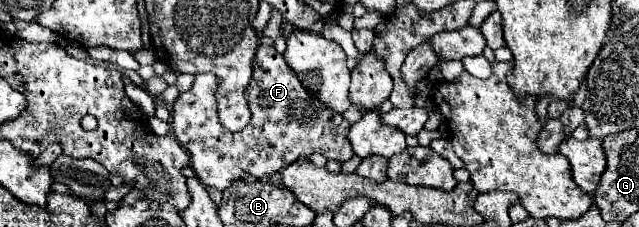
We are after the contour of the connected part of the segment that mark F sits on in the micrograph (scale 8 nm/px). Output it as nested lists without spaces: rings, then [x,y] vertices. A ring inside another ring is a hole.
[[[261,45],[253,57],[253,77],[245,89],[251,121],[239,133],[231,133],[219,125],[209,111],[209,87],[199,89],[199,81],[209,81],[209,75],[195,75],[193,87],[181,93],[173,103],[171,119],[175,139],[191,155],[189,165],[195,171],[195,177],[207,187],[225,191],[229,183],[241,179],[245,171],[263,179],[311,153],[321,153],[333,161],[349,161],[353,157],[347,139],[349,123],[341,115],[333,115],[333,111],[323,111],[321,103],[305,93],[297,75],[293,75],[283,55],[273,47]]]

